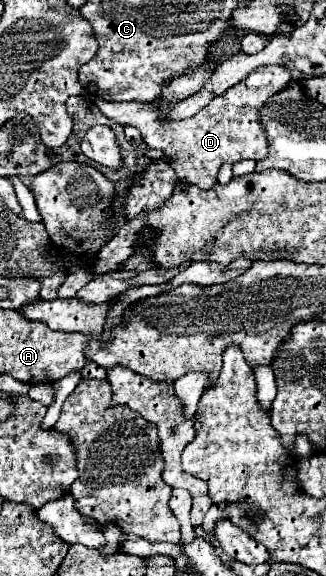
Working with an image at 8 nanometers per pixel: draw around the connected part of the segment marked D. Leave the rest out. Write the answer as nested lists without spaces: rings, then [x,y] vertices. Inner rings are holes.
[[[266,66],[252,74],[248,74],[242,82],[228,88],[222,96],[212,98],[208,106],[204,106],[192,118],[174,124],[162,124],[158,118],[158,104],[138,104],[138,102],[106,102],[96,98],[96,106],[100,112],[114,120],[116,124],[132,124],[140,130],[144,142],[150,148],[162,150],[168,164],[174,168],[176,176],[188,184],[194,184],[202,190],[208,190],[216,184],[216,174],[222,164],[238,162],[238,160],[262,160],[268,154],[268,140],[264,128],[258,122],[258,110],[266,102],[268,96],[288,86],[292,74],[286,66]]]

